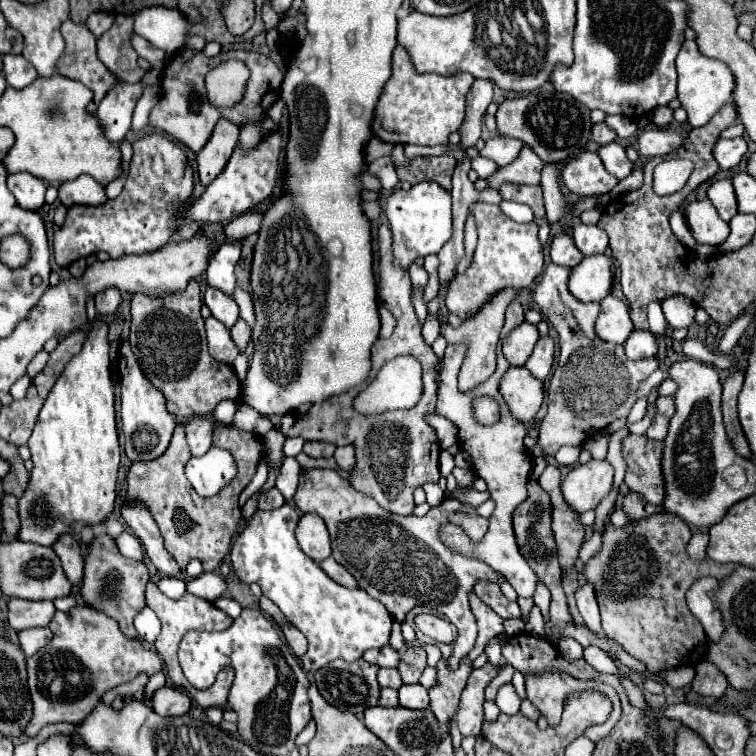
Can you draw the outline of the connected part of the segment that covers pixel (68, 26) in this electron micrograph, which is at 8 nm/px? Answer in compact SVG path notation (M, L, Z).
M71 20L63 22L61 26L61 34L65 38L65 52L63 56L59 58L59 64L57 64L57 72L69 80L77 80L81 84L85 84L95 96L93 96L93 102L87 106L87 112L89 114L95 114L99 102L103 100L103 96L117 84L117 78L103 66L103 62L97 58L97 46L95 46L95 36L87 30L87 26L79 26Z

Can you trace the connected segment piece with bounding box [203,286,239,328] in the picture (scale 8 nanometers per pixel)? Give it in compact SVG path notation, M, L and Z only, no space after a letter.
M209 286L209 288L205 290L203 300L205 300L205 304L209 306L211 314L213 314L217 320L221 320L227 328L231 328L231 326L235 324L235 320L239 318L239 306L237 306L237 302L235 302L229 294L219 292L217 288L211 288L211 286Z

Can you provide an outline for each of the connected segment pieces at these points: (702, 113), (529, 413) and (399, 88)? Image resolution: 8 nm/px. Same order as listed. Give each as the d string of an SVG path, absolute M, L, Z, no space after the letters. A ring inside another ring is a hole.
M685 40L683 42L683 48L681 48L679 56L677 56L677 74L679 74L677 94L679 94L681 106L689 114L689 124L693 128L707 124L727 102L733 100L733 90L735 90L733 72L721 60L703 56L699 52L695 40Z
M511 366L499 386L503 398L517 420L531 422L543 402L543 382L535 378L525 366Z
M397 46L393 52L393 74L375 108L375 136L391 144L447 144L447 136L457 132L465 118L465 96L473 80L471 74L455 74L449 78L439 74L417 74L409 54L403 46Z

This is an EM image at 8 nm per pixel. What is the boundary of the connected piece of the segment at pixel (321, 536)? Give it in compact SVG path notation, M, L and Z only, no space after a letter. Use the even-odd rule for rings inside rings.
M303 514L299 524L297 524L295 536L297 536L297 542L299 542L301 550L309 558L313 558L315 562L321 562L321 560L331 556L329 534L327 534L327 528L325 528L321 516Z

